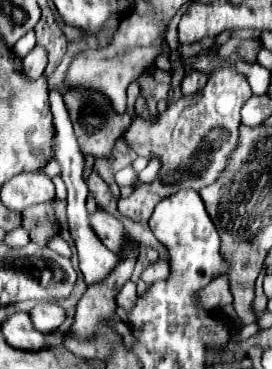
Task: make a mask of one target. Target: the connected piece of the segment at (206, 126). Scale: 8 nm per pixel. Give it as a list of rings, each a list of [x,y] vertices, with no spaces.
[[[228,65],[220,67],[204,91],[196,95],[182,97],[178,103],[170,105],[156,125],[148,125],[144,119],[136,117],[126,131],[126,143],[138,153],[148,157],[158,157],[162,167],[152,183],[136,187],[128,199],[118,199],[118,211],[134,221],[148,221],[154,207],[168,195],[180,189],[180,183],[190,189],[208,187],[220,177],[220,171],[228,165],[228,155],[236,149],[238,129],[240,129],[240,109],[252,97],[252,91],[242,75],[232,71]]]

